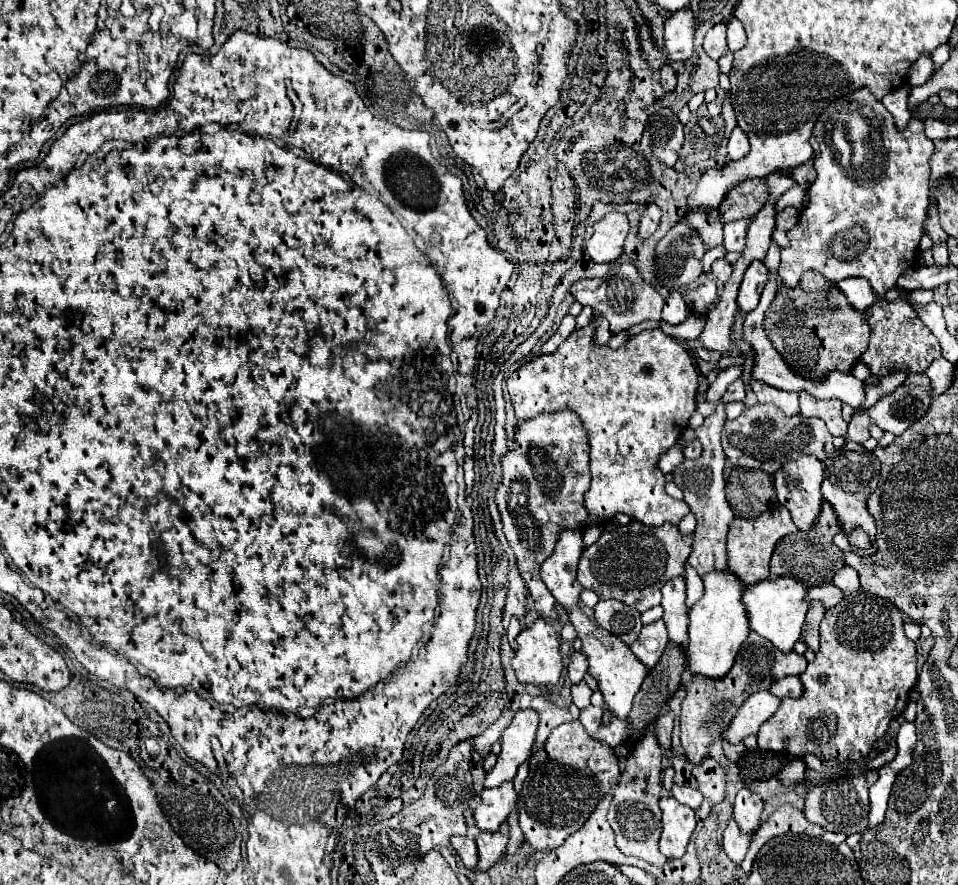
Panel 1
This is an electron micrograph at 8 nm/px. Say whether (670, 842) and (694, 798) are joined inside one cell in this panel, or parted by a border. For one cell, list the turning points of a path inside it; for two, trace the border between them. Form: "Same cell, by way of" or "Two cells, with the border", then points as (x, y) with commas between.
Two cells, with the border (672, 796), (675, 797), (677, 801), (680, 801), (683, 805), (688, 805), (691, 809), (694, 810)

